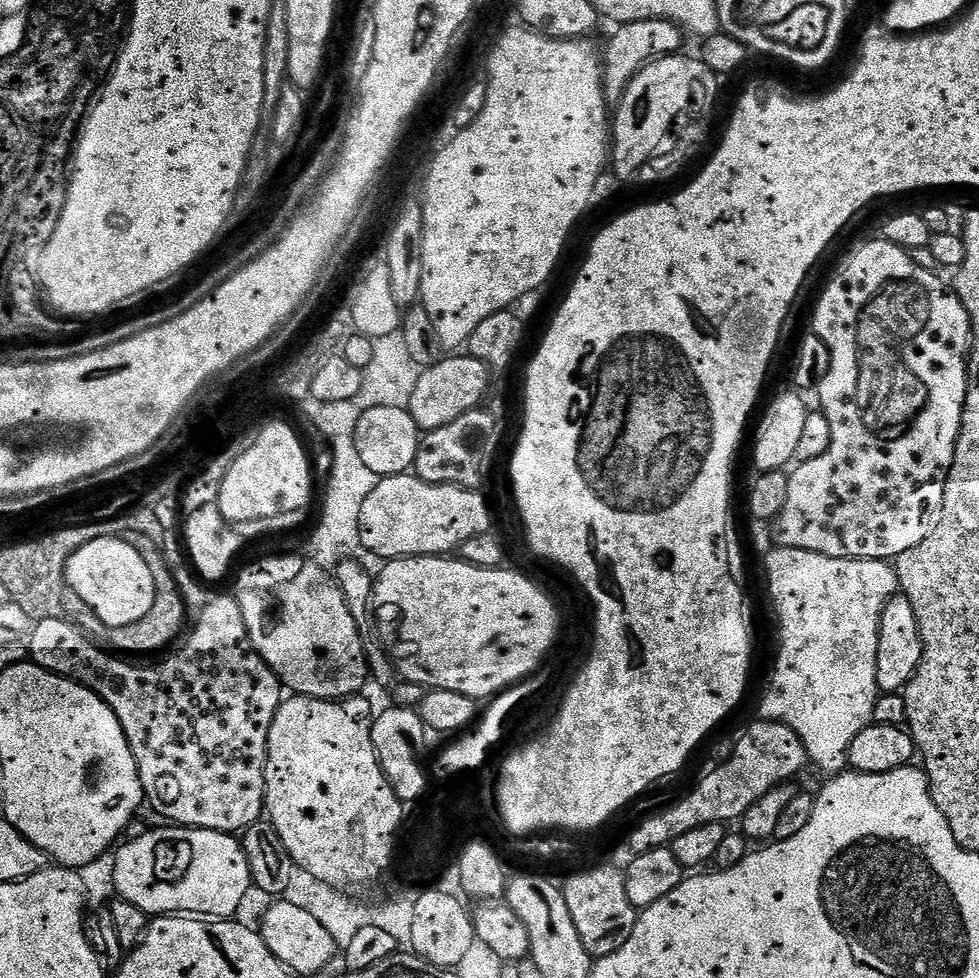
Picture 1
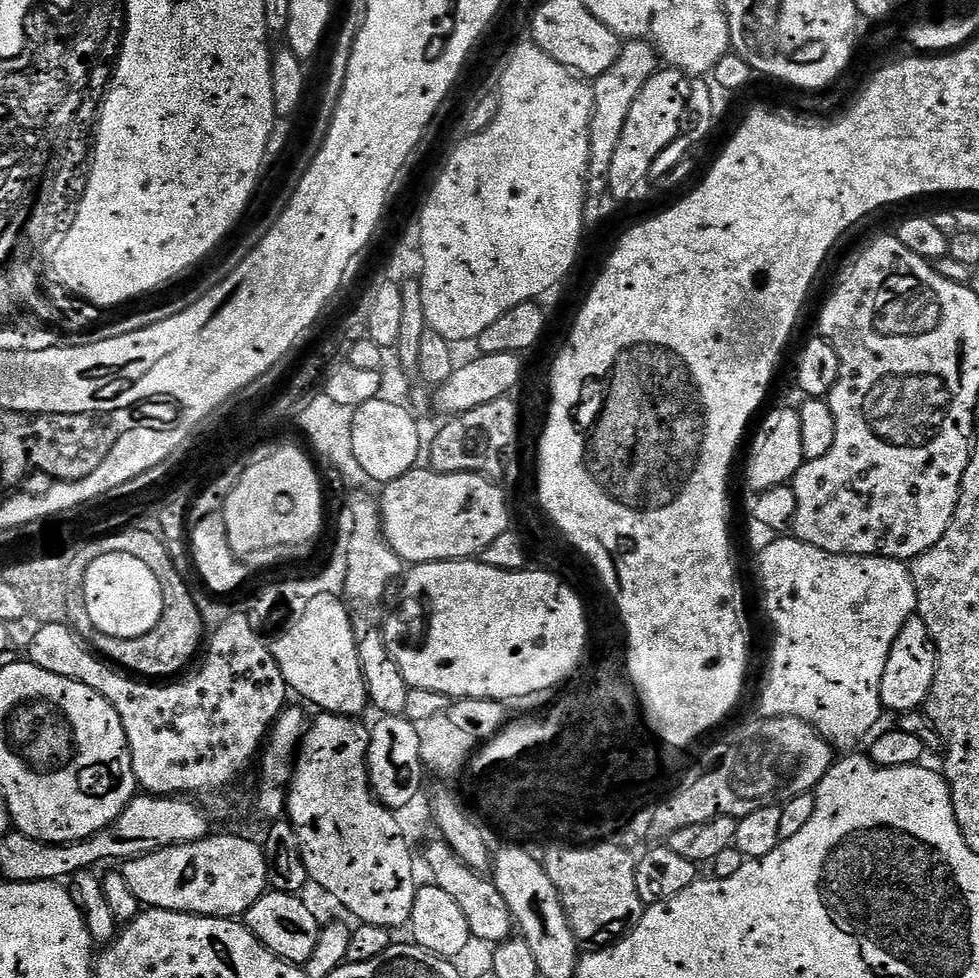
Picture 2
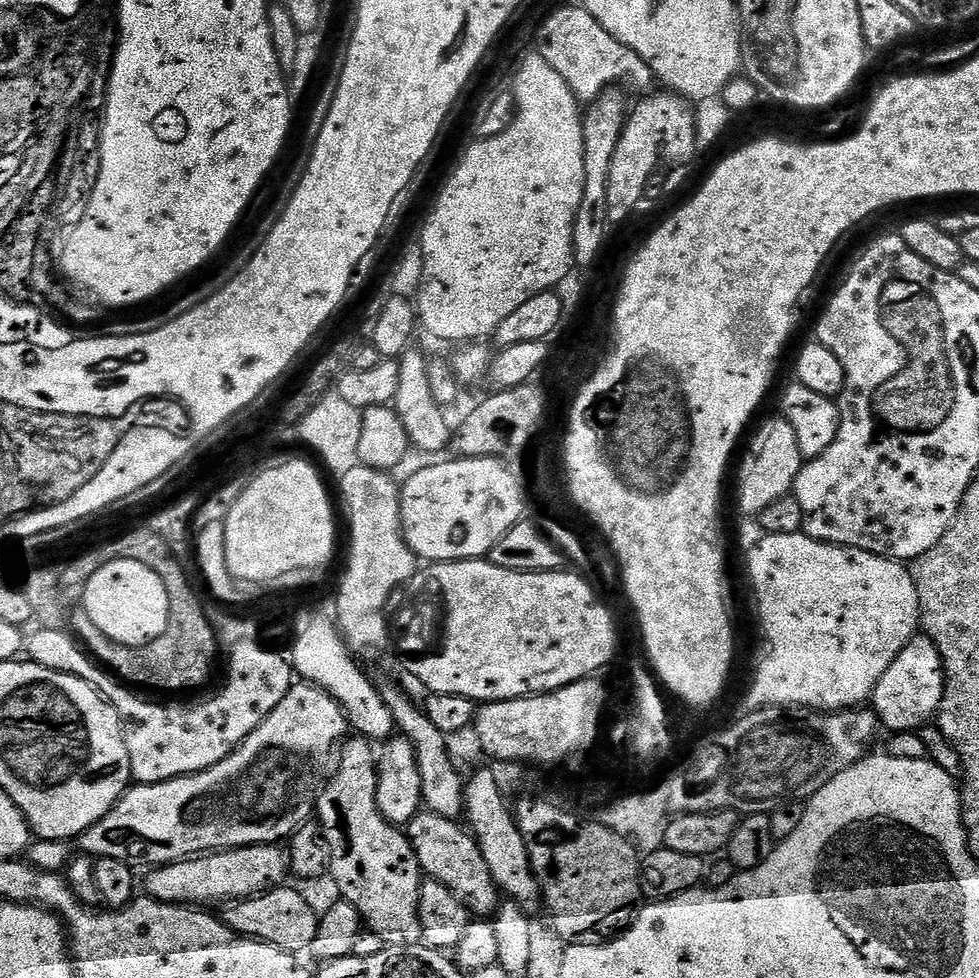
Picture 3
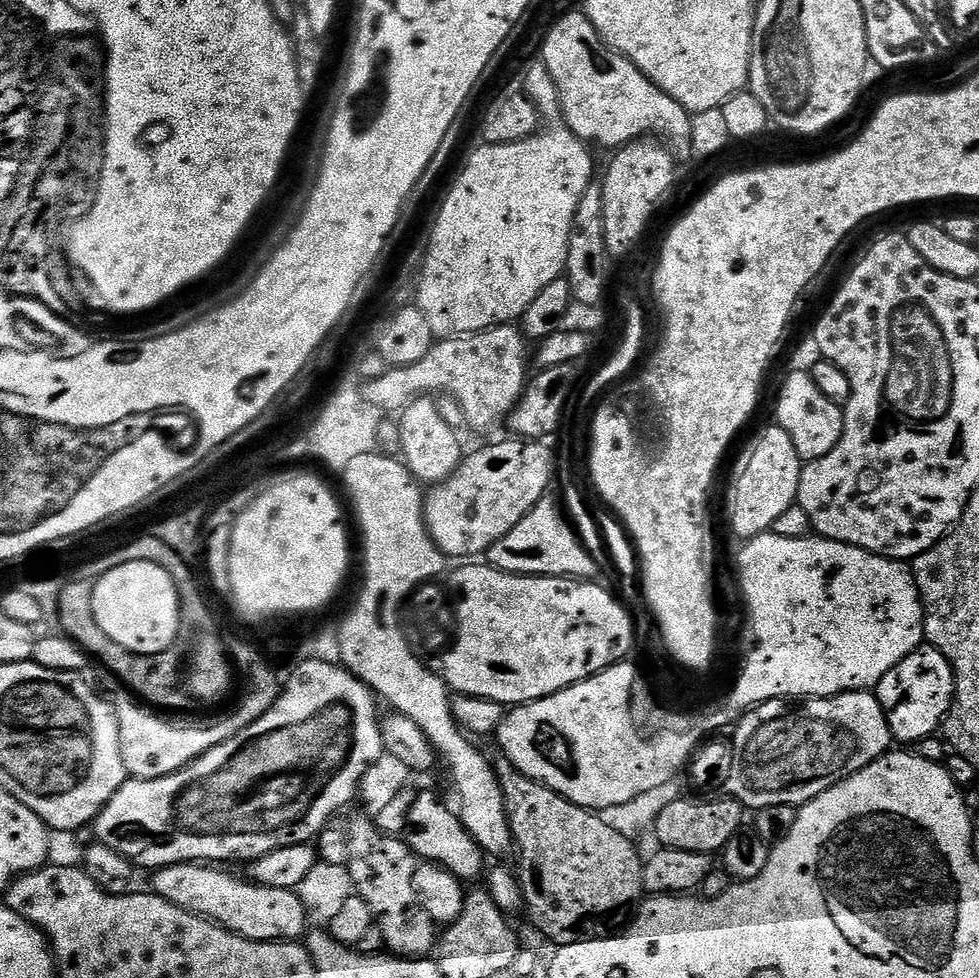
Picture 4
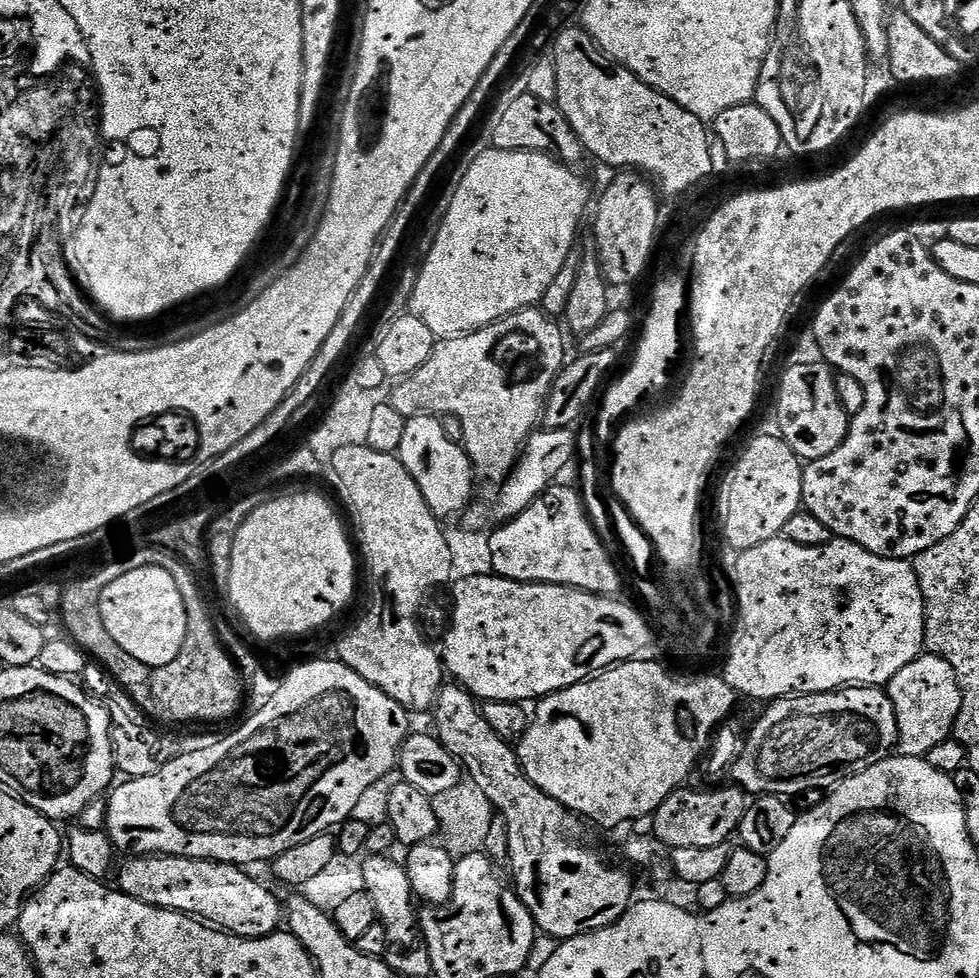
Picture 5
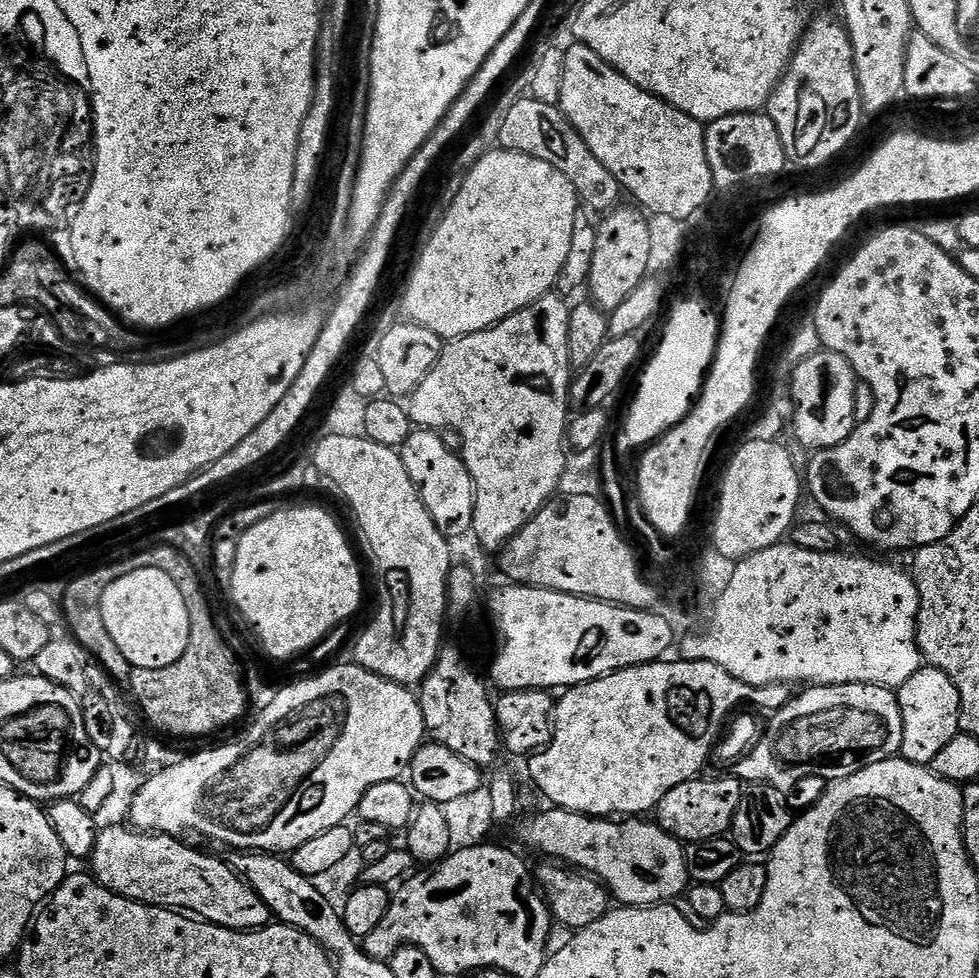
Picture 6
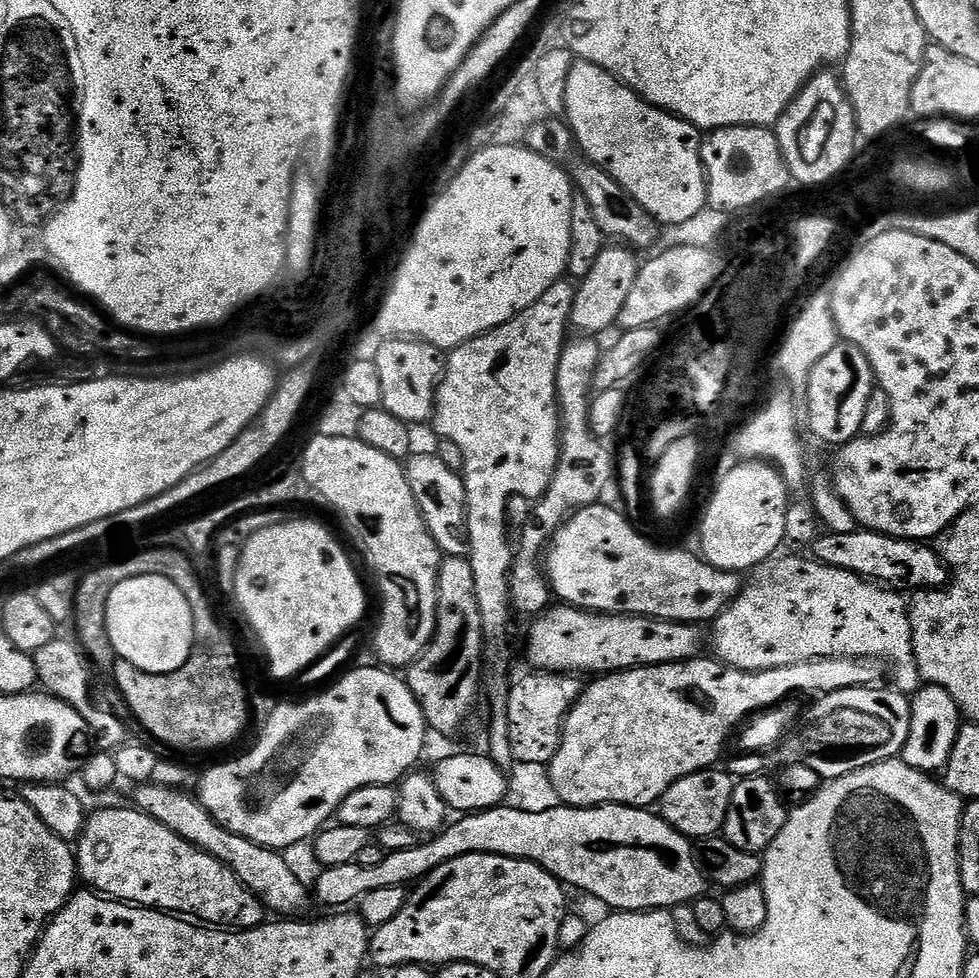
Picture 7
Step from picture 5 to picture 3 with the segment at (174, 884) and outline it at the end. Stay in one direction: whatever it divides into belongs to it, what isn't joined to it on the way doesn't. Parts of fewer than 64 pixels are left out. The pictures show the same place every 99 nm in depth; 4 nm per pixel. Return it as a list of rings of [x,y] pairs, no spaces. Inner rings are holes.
[[[281,886],[258,896],[249,896],[227,905],[222,913],[224,925],[237,936],[250,940],[260,940],[263,944],[273,944],[283,952],[300,954],[308,950],[319,930],[318,912],[308,905],[308,900],[300,892],[289,886]]]

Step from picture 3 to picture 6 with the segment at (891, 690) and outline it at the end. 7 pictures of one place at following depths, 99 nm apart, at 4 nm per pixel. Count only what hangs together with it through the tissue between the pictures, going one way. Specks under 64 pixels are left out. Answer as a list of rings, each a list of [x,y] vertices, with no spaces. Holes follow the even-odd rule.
[[[921,666],[914,678],[898,689],[900,713],[902,714],[902,746],[899,755],[912,764],[931,765],[934,757],[946,746],[946,742],[961,735],[960,695],[942,670]]]

